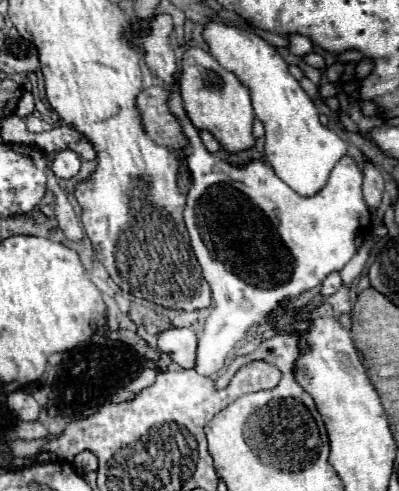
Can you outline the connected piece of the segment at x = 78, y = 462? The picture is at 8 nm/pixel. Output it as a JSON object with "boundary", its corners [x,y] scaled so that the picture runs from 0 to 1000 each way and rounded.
{"boundary":[[[201,921],[190,933],[185,933],[185,949],[201,957],[201,961],[211,961],[211,965],[221,965],[221,961],[241,961],[241,953],[246,953],[246,937],[241,937],[241,929],[231,925],[231,921]]]}

